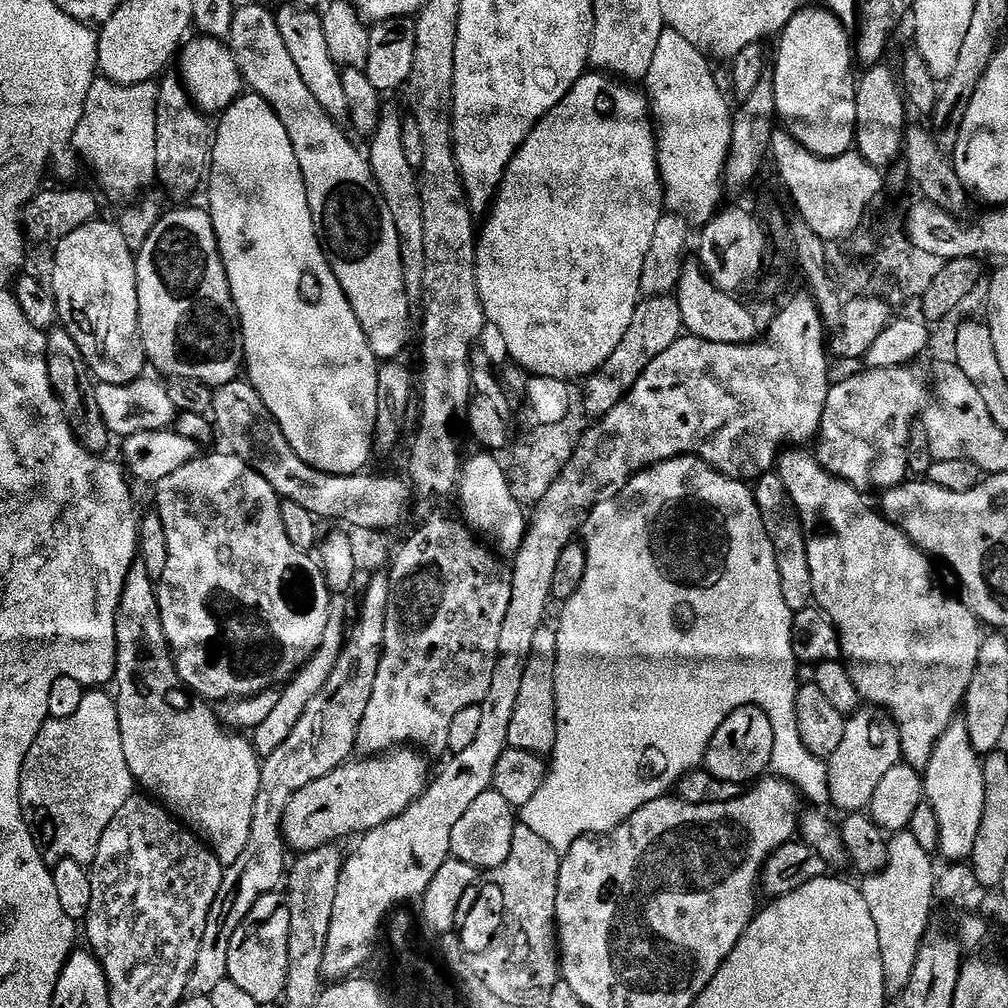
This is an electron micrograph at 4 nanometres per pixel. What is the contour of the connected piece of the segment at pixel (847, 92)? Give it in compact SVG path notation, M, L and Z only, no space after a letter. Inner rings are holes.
M803 8L797 16L795 16L783 32L779 33L778 41L780 40L780 49L774 52L774 72L776 68L776 76L774 75L775 94L776 94L776 114L781 121L786 123L786 130L794 139L806 146L806 150L810 150L815 156L843 156L845 152L853 151L856 142L856 86L858 83L857 73L852 73L852 60L854 64L854 40L850 35L848 37L849 29L841 22L840 19L829 12L826 8Z

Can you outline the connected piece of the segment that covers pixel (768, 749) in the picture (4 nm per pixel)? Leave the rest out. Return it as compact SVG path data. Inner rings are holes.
M739 708L731 712L713 734L703 767L722 782L748 786L771 769L773 754L774 726L770 726L770 718L760 708Z

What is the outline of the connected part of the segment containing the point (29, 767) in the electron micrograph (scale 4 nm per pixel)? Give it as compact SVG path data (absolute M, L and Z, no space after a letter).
M104 690L85 691L82 706L78 706L76 713L70 714L70 718L62 718L61 720L50 718L47 720L42 726L34 746L30 746L30 754L26 754L24 759L22 774L20 775L22 814L24 815L24 821L28 823L28 828L32 831L32 836L36 840L42 858L49 866L55 866L60 860L66 859L72 859L76 863L90 866L98 854L98 842L102 842L102 834L106 830L106 826L110 826L110 822L114 822L114 814L118 814L118 810L122 810L122 806L126 806L126 802L133 795L134 781L130 774L130 766L126 766L126 750L122 750L122 734L120 733L120 719L118 718L116 701L111 695L108 697Z

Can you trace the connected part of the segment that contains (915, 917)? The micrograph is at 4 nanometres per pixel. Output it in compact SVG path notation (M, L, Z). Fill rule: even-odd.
M898 832L889 839L886 866L878 874L863 877L859 885L870 914L874 914L874 926L878 926L878 950L882 954L884 987L889 997L900 997L908 987L918 954L926 944L924 935L932 920L932 904L938 900L934 892L934 868L933 853L924 850L911 832Z

